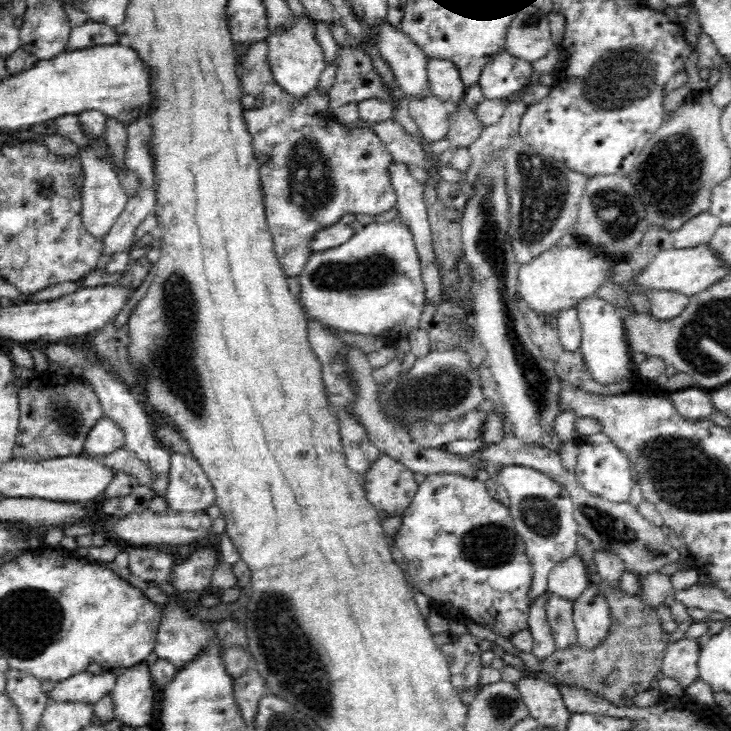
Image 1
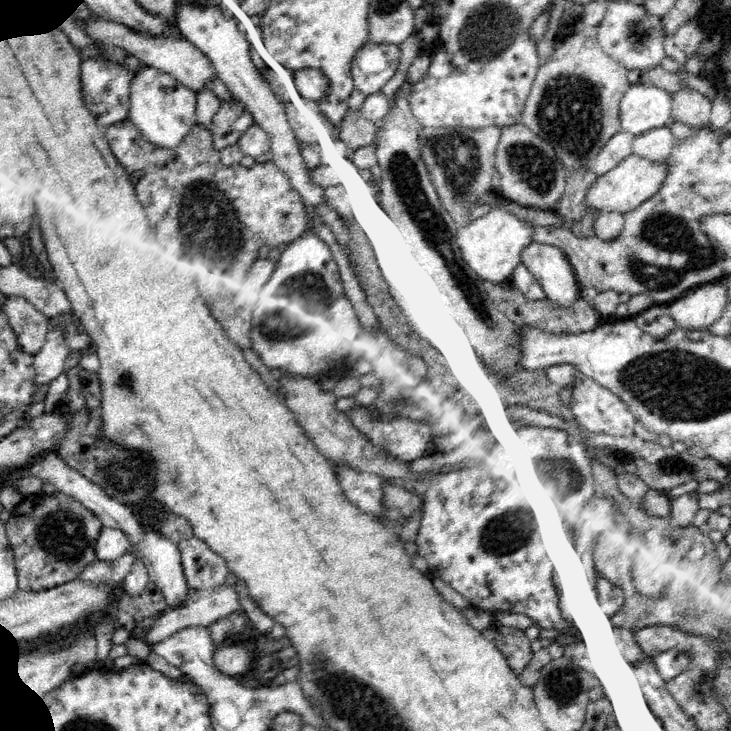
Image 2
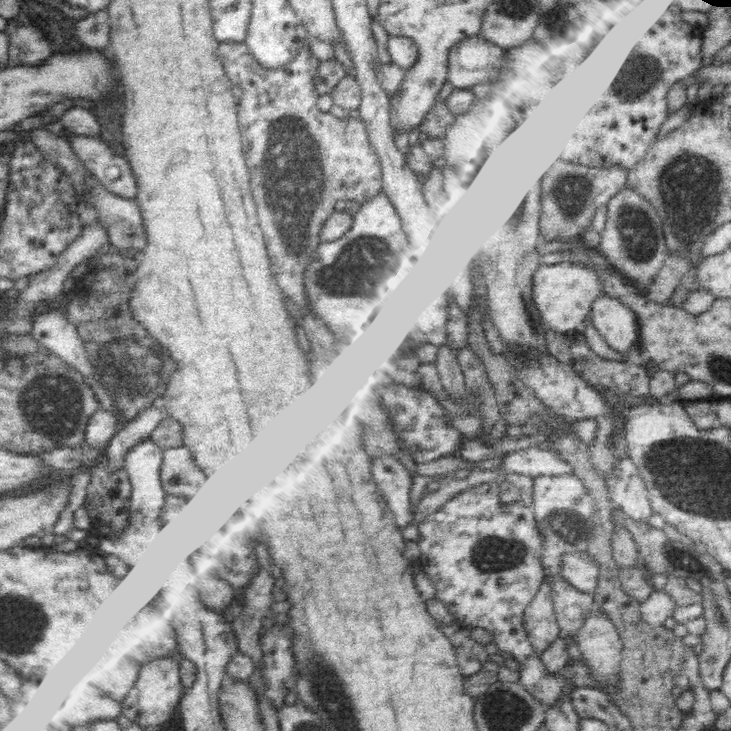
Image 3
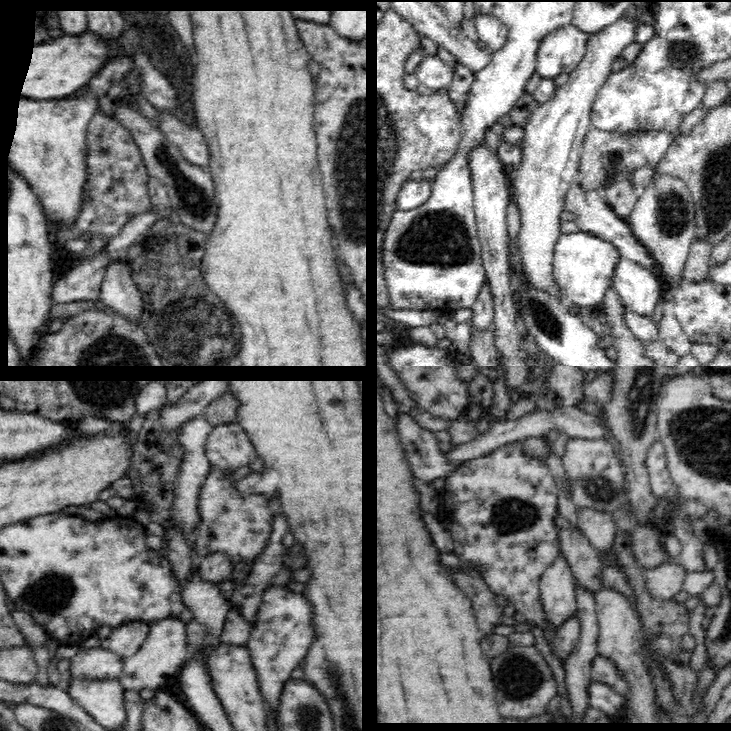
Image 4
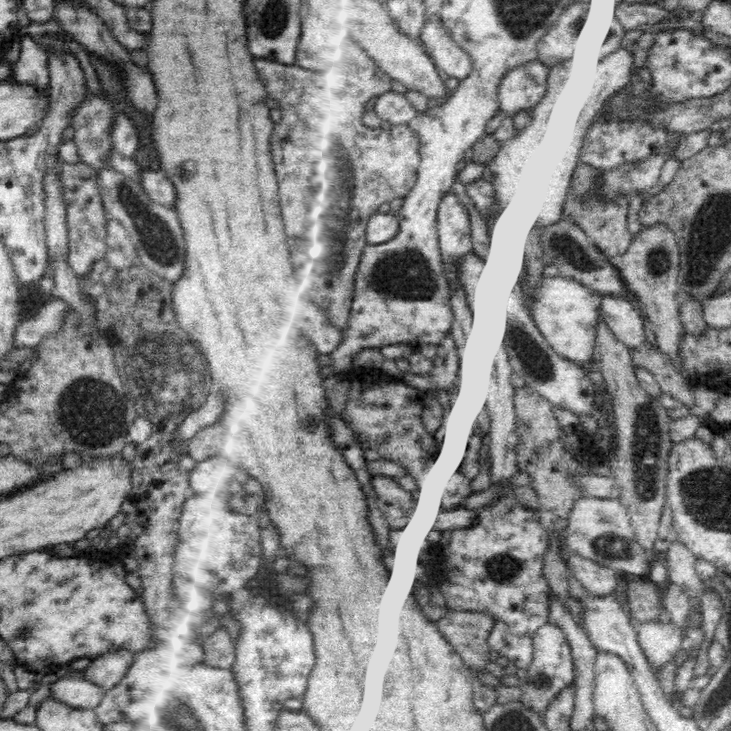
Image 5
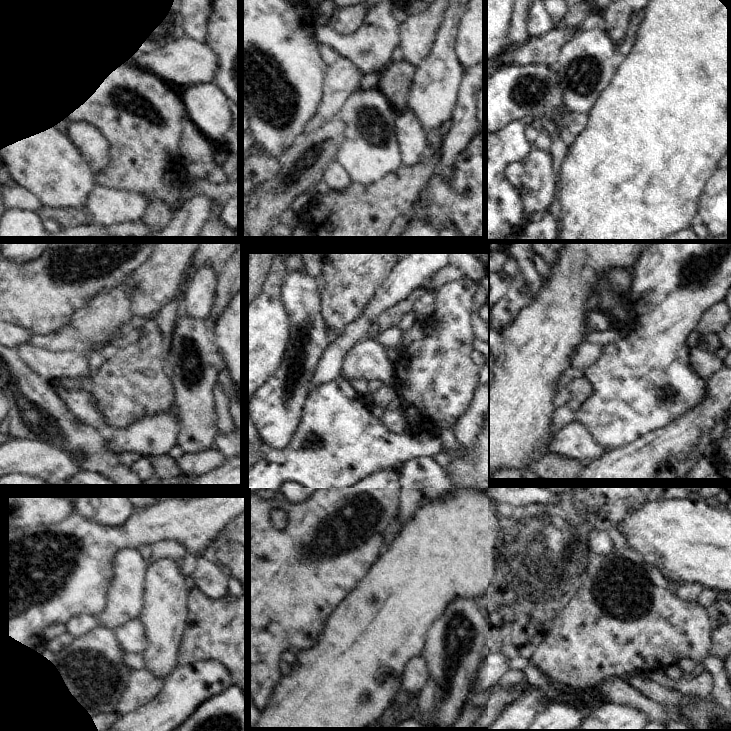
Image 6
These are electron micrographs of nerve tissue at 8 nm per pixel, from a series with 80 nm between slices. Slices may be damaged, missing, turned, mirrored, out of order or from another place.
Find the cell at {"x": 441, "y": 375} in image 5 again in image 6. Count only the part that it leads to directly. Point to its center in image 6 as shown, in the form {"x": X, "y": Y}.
{"x": 365, "y": 359}

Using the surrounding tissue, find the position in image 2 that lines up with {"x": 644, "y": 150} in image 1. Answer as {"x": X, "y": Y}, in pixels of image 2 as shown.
{"x": 536, "y": 92}

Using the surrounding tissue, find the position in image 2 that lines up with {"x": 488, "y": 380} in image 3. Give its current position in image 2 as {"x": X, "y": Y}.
{"x": 417, "y": 370}

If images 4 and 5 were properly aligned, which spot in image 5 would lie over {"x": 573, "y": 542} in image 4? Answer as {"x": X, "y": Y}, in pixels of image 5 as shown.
{"x": 571, "y": 597}

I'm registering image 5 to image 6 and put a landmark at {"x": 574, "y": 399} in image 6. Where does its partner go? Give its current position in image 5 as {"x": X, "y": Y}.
{"x": 252, "y": 487}

